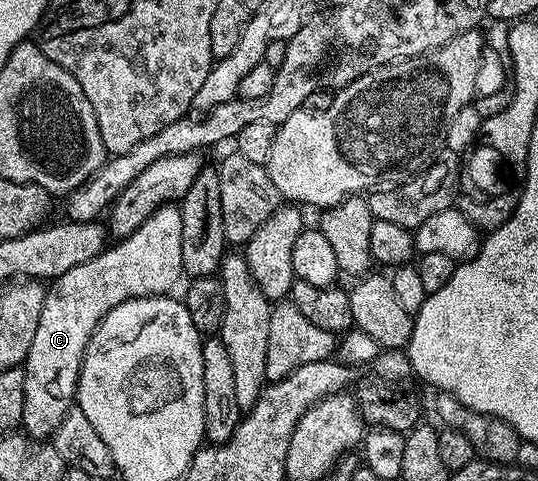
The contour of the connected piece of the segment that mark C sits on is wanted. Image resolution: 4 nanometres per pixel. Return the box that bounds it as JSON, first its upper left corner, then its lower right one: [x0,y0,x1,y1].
[21,204,184,440]

